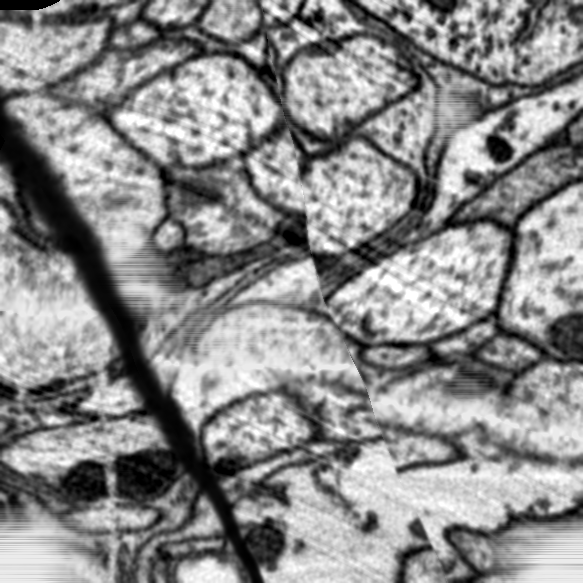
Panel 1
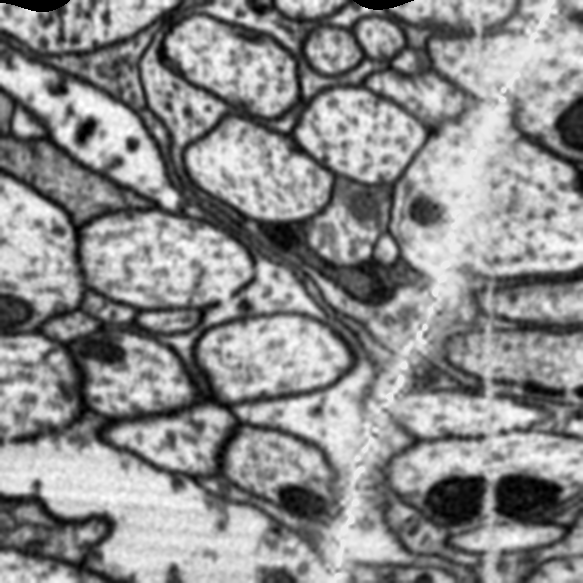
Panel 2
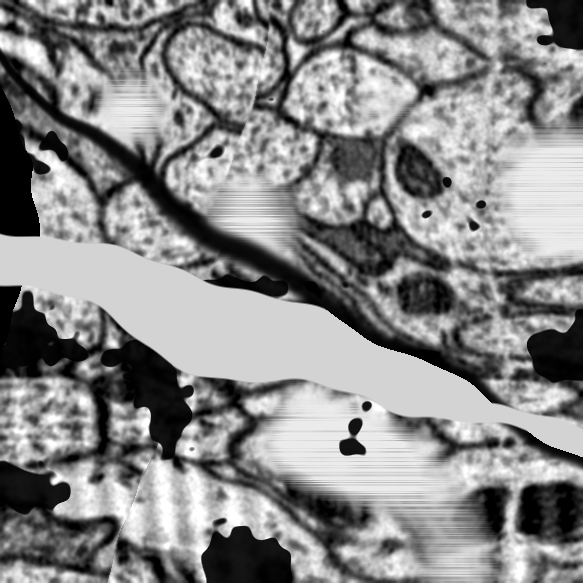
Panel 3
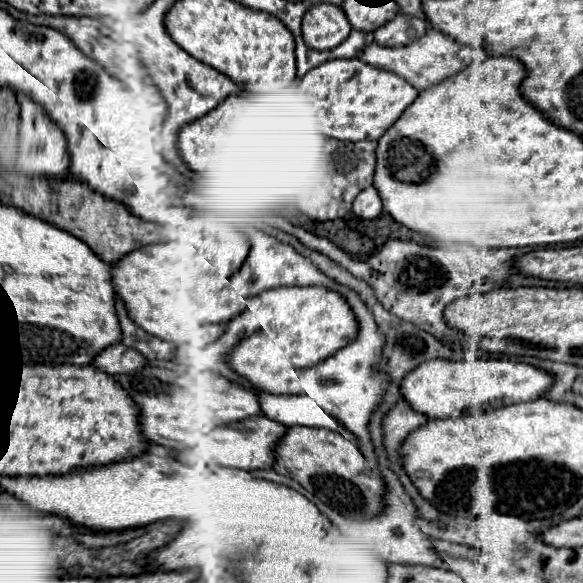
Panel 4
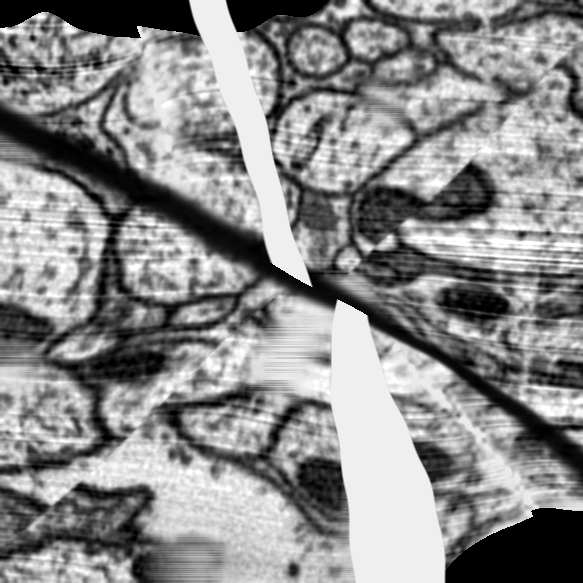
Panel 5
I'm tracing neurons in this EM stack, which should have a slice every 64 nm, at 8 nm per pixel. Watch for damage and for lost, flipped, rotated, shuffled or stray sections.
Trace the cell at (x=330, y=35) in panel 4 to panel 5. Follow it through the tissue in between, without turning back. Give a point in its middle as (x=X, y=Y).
(x=312, y=51)

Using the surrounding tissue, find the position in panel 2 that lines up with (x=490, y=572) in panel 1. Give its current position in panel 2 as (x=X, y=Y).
(x=59, y=561)

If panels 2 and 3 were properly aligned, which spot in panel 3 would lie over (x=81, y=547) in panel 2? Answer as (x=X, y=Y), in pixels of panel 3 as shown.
(x=80, y=552)

